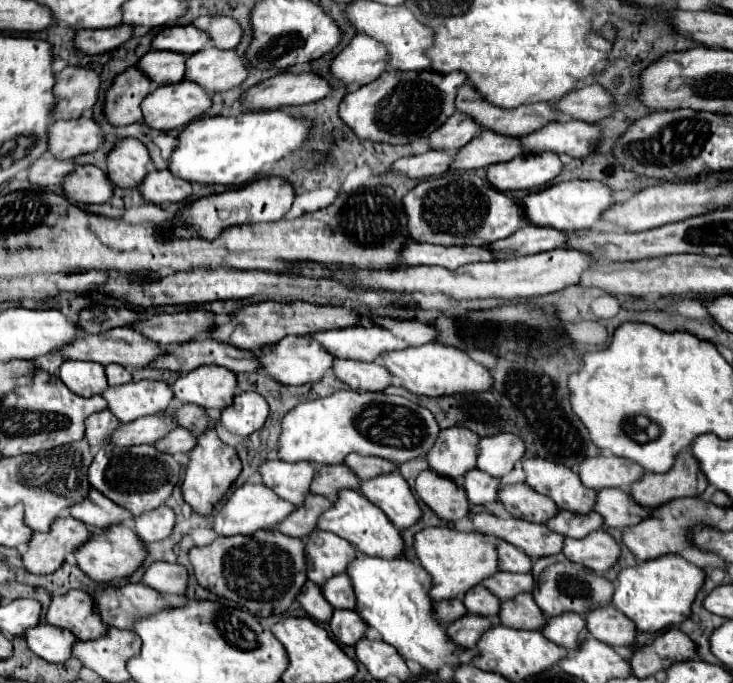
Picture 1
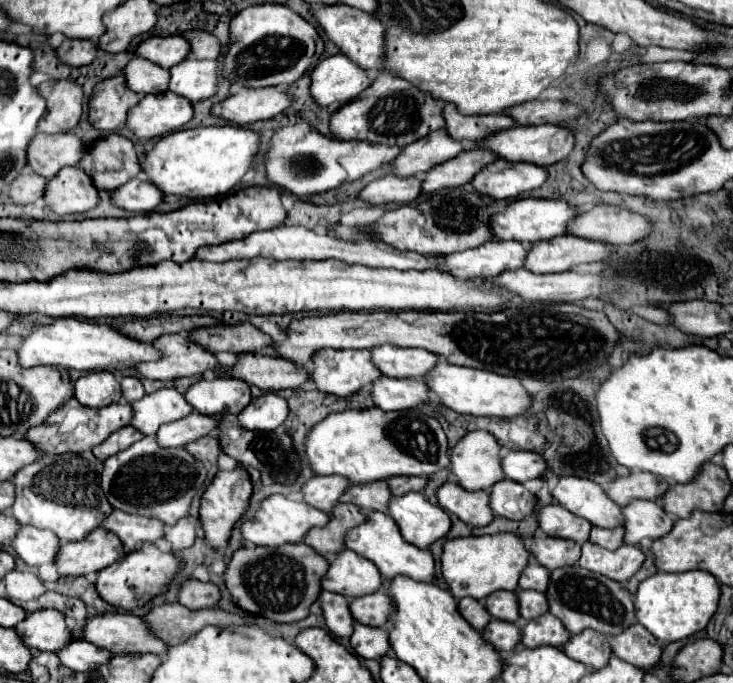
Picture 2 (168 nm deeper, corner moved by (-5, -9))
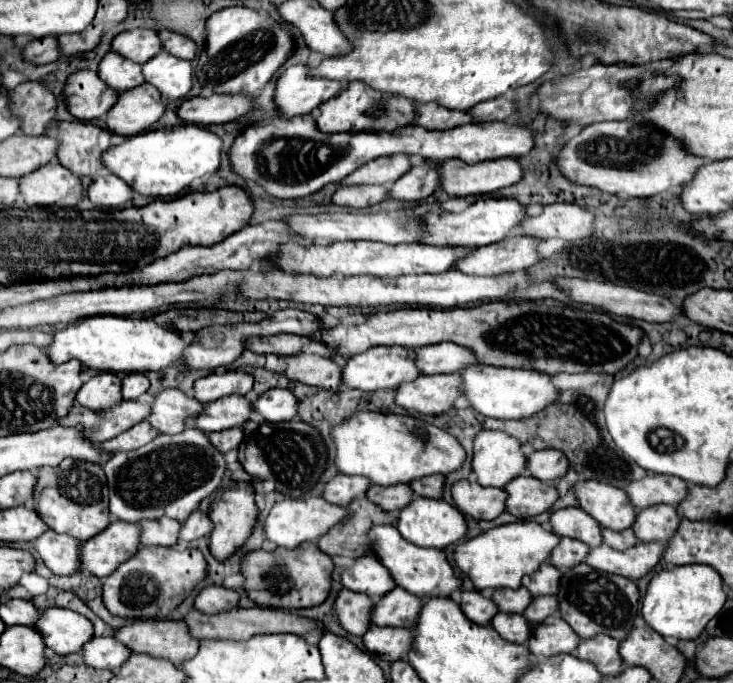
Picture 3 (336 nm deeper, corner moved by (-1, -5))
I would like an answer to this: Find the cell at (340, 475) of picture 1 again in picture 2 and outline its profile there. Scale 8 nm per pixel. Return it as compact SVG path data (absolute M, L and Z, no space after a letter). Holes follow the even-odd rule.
M371 482L371 484L351 484L339 502L351 502L365 510L379 510L387 512L389 506L389 488L385 482Z

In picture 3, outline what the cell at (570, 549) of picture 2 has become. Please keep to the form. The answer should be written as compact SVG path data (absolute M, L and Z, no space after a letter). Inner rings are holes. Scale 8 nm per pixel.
M561 538L561 544L551 552L551 564L559 570L575 568L575 564L581 564L589 552L589 546L581 540L573 538Z

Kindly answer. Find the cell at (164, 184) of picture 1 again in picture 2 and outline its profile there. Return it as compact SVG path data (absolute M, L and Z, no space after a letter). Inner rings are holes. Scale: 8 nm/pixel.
M141 171L138 178L129 180L125 186L111 192L113 204L119 208L133 212L133 214L147 214L153 212L159 204L165 202L165 194L149 181L146 173ZM140 179L140 180L139 180ZM145 181L145 182L141 182Z

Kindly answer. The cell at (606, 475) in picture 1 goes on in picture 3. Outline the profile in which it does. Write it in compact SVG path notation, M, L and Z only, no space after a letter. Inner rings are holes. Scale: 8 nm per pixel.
M651 474L643 480L631 482L625 492L637 510L657 504L677 506L687 496L687 482L667 474Z

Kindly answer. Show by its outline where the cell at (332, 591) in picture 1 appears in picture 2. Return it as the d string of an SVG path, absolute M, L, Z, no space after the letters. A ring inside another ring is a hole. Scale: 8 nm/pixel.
M379 590L379 592L373 592L373 594L353 598L349 602L349 610L351 610L353 618L361 624L383 626L385 618L391 612L391 600L383 590Z

